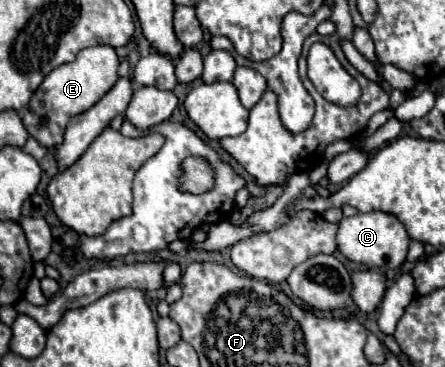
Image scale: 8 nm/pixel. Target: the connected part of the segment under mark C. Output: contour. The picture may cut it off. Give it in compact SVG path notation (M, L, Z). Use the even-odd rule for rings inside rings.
M372 211L372 213L358 213L354 217L344 217L338 223L338 249L340 253L360 265L366 267L378 267L382 271L388 269L398 269L408 255L408 245L410 245L410 237L404 229L404 225L388 213L382 211Z

